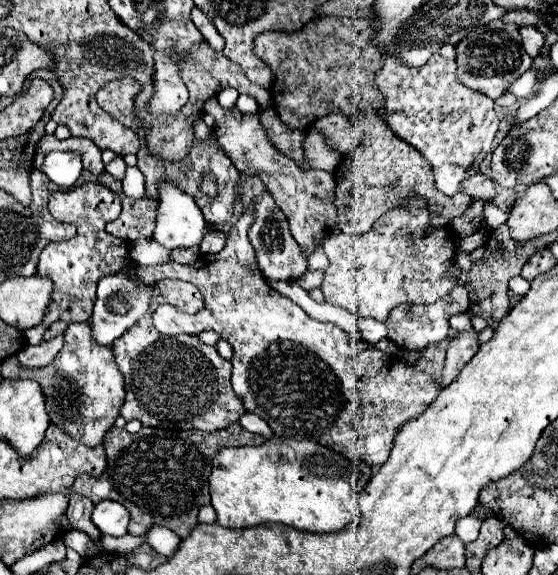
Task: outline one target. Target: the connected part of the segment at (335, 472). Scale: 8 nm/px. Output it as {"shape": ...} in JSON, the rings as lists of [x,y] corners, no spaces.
{"shape":[[[272,437],[260,447],[226,447],[216,453],[212,459],[210,475],[210,495],[212,507],[216,509],[216,523],[224,527],[256,527],[262,523],[284,523],[288,527],[312,533],[334,533],[340,531],[350,521],[360,517],[356,495],[366,487],[372,475],[372,467],[360,463],[358,467],[352,459],[316,443],[316,441],[296,441]]]}

